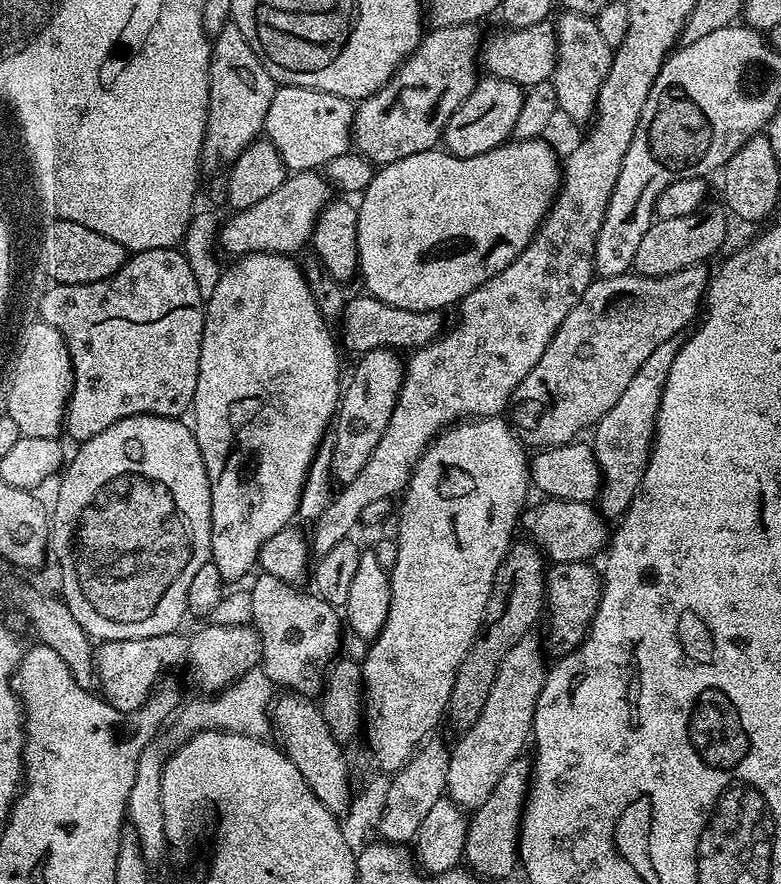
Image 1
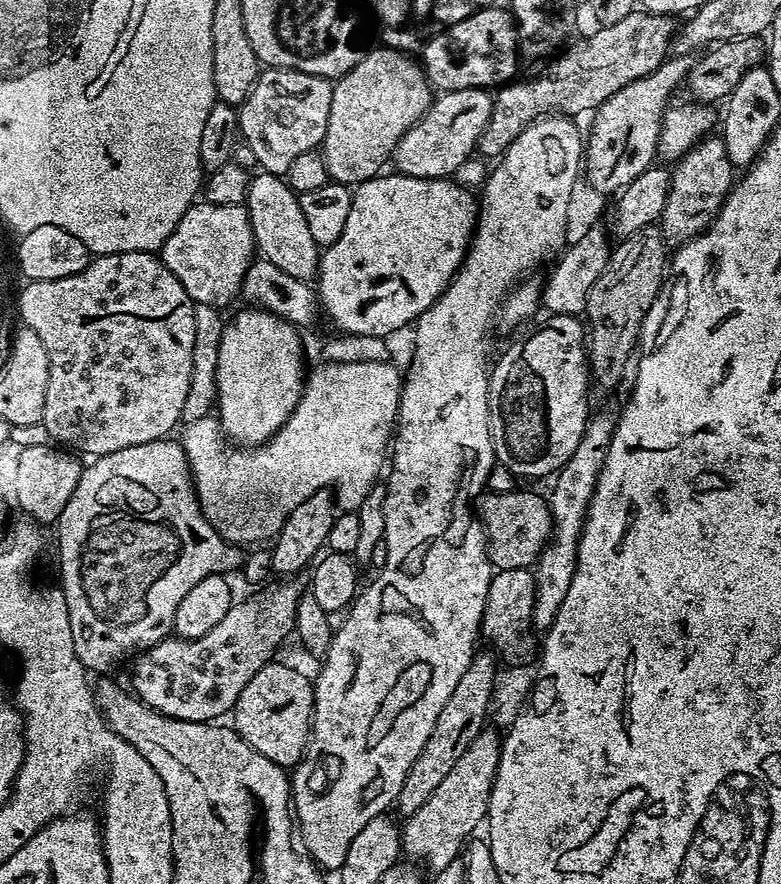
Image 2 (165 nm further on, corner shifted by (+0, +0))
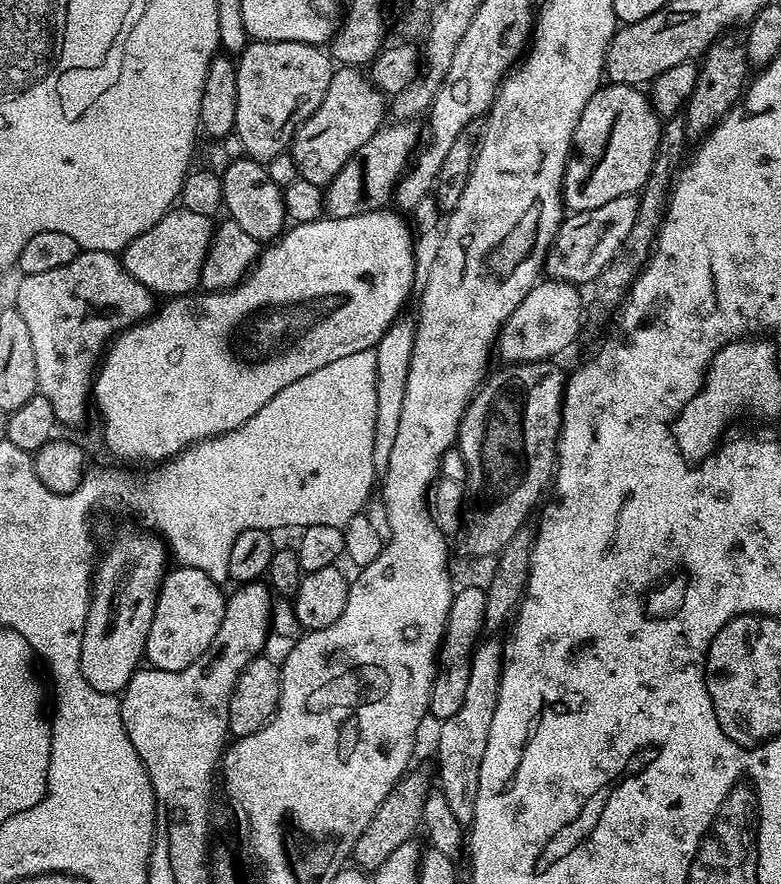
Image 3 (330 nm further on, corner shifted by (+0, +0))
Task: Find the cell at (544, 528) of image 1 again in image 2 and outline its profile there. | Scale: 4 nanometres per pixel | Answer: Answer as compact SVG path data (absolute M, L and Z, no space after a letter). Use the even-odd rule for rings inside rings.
M489 491L478 500L478 519L484 525L488 542L488 561L493 569L518 573L519 568L531 569L540 558L540 551L552 539L552 509L547 499L536 492L498 493Z

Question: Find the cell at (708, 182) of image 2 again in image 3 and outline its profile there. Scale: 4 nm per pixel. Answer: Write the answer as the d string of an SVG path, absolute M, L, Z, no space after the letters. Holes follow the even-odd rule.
M721 35L709 46L698 64L696 85L690 94L683 114L687 120L687 135L700 138L712 131L717 122L735 105L750 80L750 65L747 60L745 41L738 35Z

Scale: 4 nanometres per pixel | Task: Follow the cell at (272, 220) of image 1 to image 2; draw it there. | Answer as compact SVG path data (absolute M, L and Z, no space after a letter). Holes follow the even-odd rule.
M207 202L193 204L186 210L186 214L182 214L178 226L174 226L174 234L166 238L158 255L170 270L170 274L174 274L178 282L182 282L182 287L186 289L186 294L190 294L193 304L205 304L224 310L232 299L237 299L240 283L244 281L246 270L257 255L247 207L244 204L209 204Z

